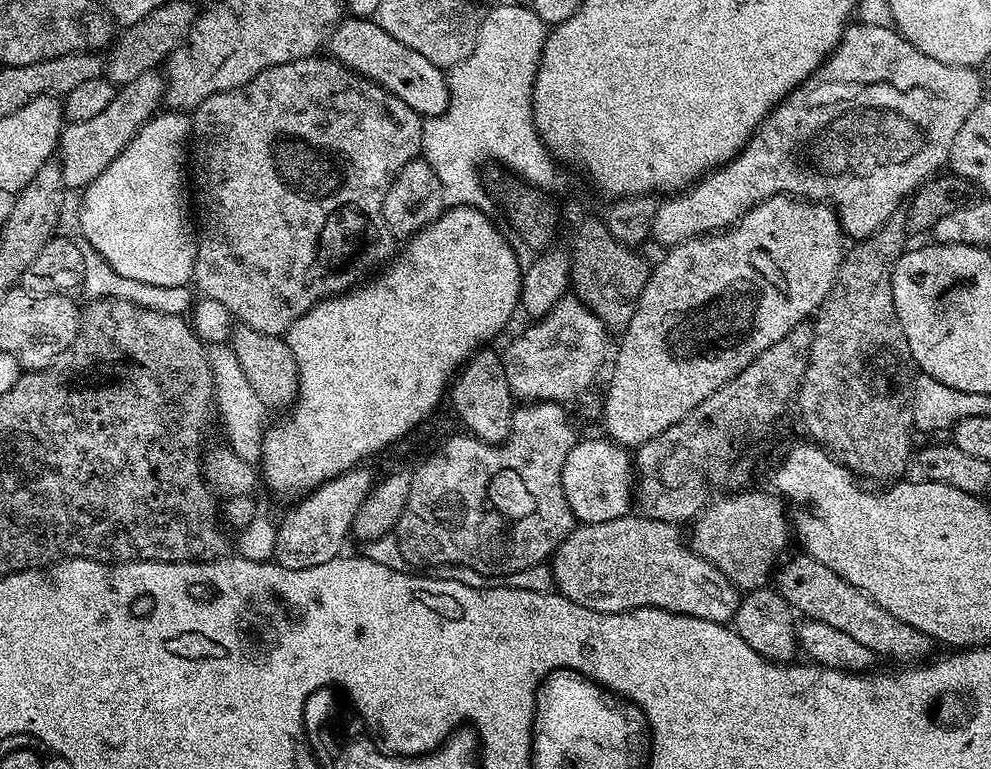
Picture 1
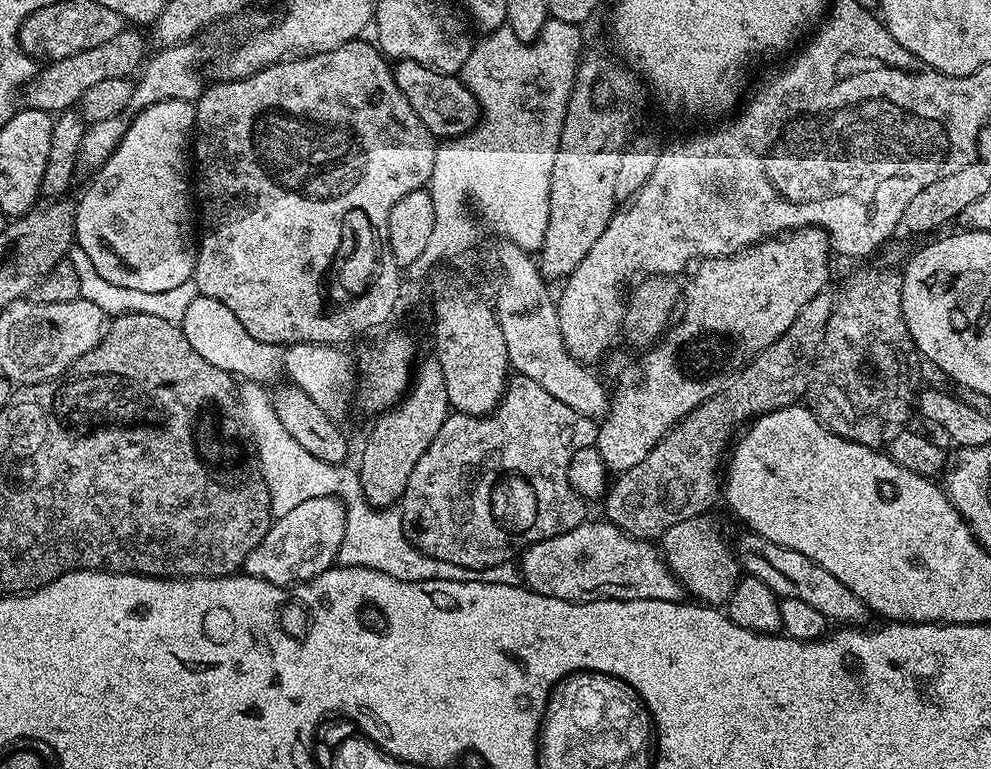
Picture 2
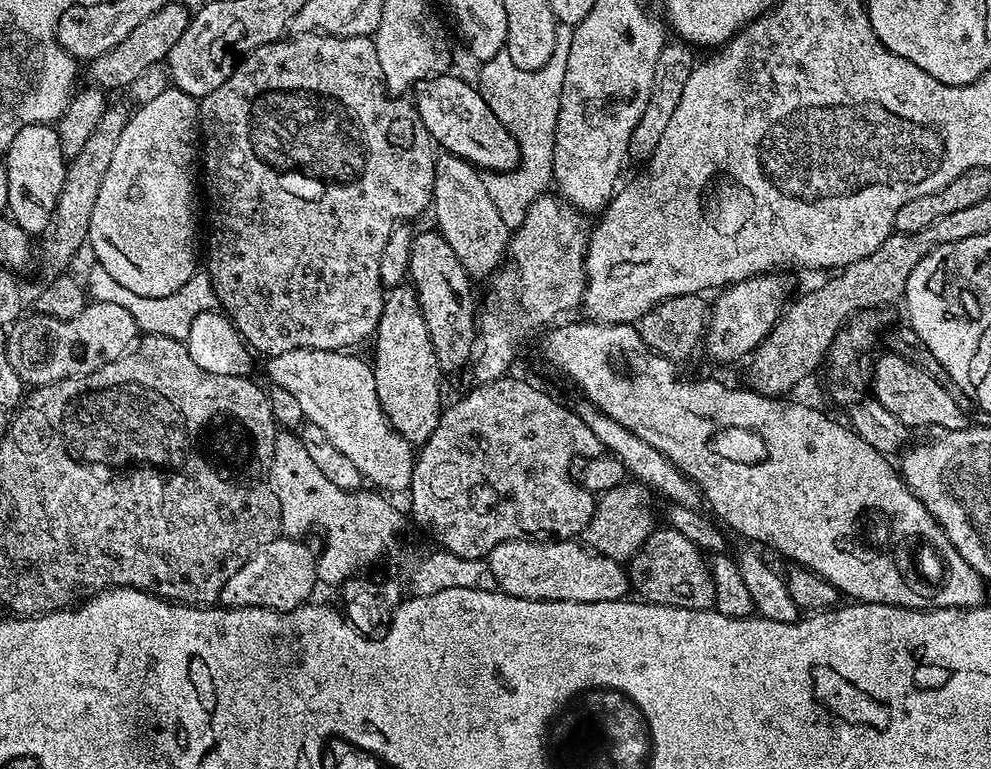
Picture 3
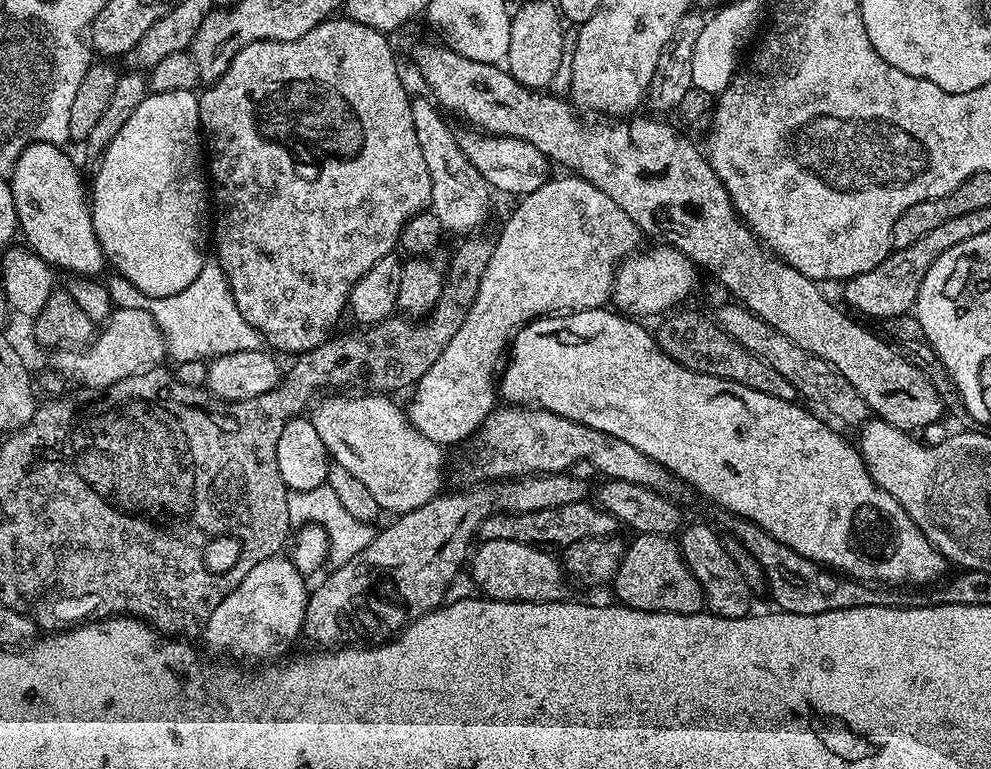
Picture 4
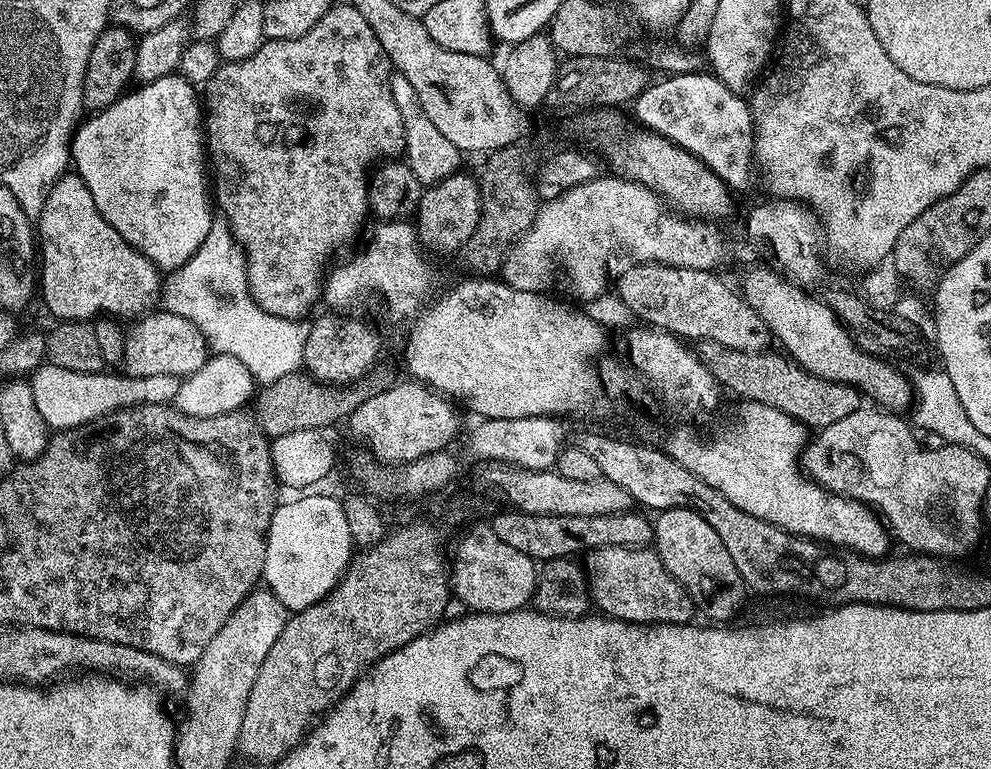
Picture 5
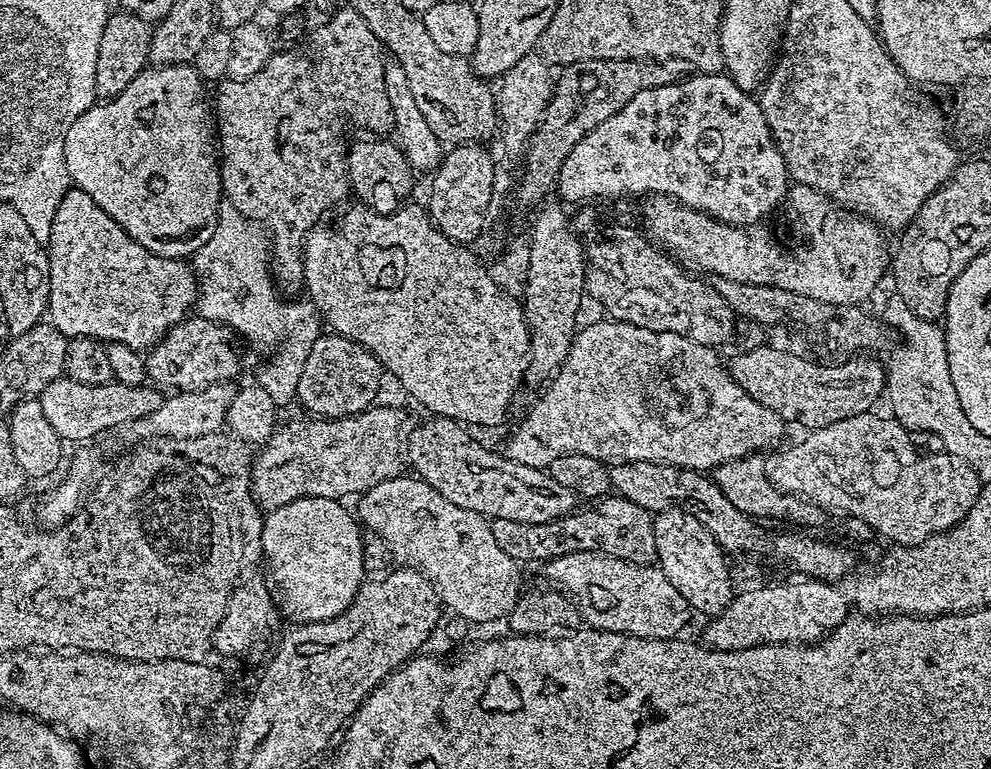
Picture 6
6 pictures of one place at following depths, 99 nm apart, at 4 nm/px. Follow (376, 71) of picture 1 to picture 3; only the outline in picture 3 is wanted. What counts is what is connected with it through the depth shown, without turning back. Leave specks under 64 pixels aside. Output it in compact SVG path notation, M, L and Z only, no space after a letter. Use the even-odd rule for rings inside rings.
M452 75L432 76L429 80L421 80L416 85L414 103L416 105L416 113L422 118L422 126L426 126L426 130L439 147L440 144L444 147L441 149L445 153L460 156L477 169L485 170L484 168L488 168L487 171L489 173L512 171L520 162L518 142L508 133L506 126L502 126L502 122L498 122L494 110L490 110L490 106L484 100L484 95L480 92L479 87L473 86L471 88L466 81L459 80L458 77Z

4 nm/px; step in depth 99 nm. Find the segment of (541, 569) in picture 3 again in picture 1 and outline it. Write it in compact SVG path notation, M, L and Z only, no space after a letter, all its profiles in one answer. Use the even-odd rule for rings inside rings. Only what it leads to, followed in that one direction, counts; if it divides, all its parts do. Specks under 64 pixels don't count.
M629 514L622 518L614 518L610 522L594 522L593 524L580 524L573 527L572 533L567 536L561 544L556 547L555 552L550 557L550 567L552 570L552 583L555 591L561 596L565 596L570 602L578 602L578 606L586 606L595 612L628 612L631 608L661 608L674 614L683 616L693 616L694 618L706 618L706 622L718 622L719 624L728 624L735 617L736 607L740 605L741 593L706 558L702 558L690 547L689 541L680 533L681 529L670 522L661 520L652 520L643 514Z

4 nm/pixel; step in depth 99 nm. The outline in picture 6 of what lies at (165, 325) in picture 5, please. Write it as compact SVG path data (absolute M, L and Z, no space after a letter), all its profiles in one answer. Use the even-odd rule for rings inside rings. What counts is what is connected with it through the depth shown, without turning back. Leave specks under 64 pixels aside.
M199 314L174 325L147 353L147 379L153 385L169 384L172 390L181 392L198 392L210 384L231 381L240 368L240 360L223 334L221 325Z

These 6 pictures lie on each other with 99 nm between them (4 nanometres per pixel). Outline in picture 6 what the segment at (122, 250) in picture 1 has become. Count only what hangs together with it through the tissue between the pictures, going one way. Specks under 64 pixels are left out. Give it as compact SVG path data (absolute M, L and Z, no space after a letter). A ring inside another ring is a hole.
M171 64L165 68L149 66L138 74L138 78L134 78L134 82L130 82L130 86L126 86L126 90L122 90L122 94L118 94L113 100L93 104L76 119L70 130L66 130L64 157L69 181L86 194L90 194L90 198L94 198L94 202L102 206L102 210L106 210L106 214L110 214L110 218L114 218L114 222L118 222L118 226L122 226L122 230L130 234L130 238L134 238L134 242L146 246L146 250L154 254L171 260L195 257L198 249L210 238L210 234L214 234L214 226L222 203L218 148L214 143L214 116L210 111L209 101L208 104L204 101L204 88L205 81L200 79L200 75L191 64Z

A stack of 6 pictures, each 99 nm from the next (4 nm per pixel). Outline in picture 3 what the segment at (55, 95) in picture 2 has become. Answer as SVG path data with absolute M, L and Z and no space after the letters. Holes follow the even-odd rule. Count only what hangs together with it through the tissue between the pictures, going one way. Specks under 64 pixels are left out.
M161 3L155 12L151 12L145 20L138 22L138 26L134 26L134 30L130 30L130 34L126 34L126 38L118 42L118 46L110 46L110 50L98 54L98 58L87 61L87 83L105 90L127 90L130 82L138 78L138 74L142 74L150 66L161 63L167 57L170 46L174 46L174 42L182 38L182 30L186 30L189 19L189 9L184 9L180 4Z

